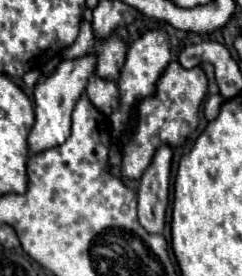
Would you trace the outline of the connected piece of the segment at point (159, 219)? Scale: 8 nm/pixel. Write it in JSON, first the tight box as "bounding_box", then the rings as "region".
{"bounding_box":[139,146,171,234],"region":[[[159,146],[153,162],[141,176],[139,186],[139,222],[151,234],[161,234],[165,226],[165,210],[169,198],[171,148]]]}

